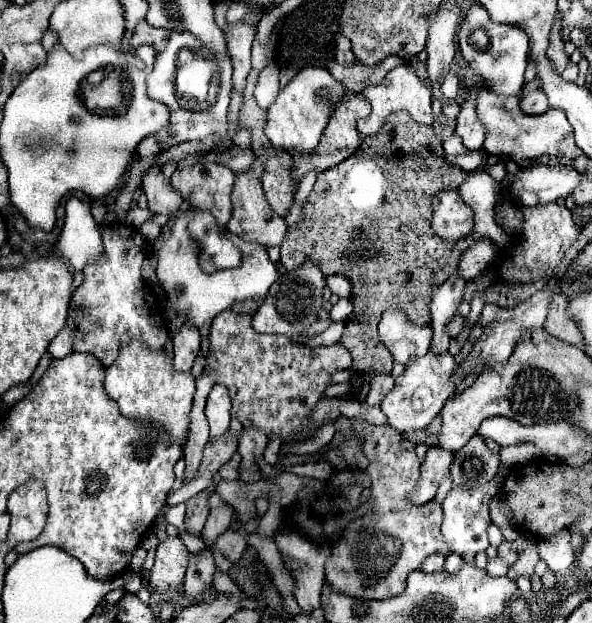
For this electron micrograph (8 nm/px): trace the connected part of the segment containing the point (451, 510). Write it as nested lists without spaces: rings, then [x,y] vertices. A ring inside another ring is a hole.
[[[492,479],[480,489],[464,489],[464,487],[452,487],[448,495],[442,501],[444,509],[444,521],[442,521],[442,537],[446,539],[448,547],[456,555],[476,555],[480,551],[488,549],[488,525],[490,525],[490,513],[488,513],[488,499],[500,495],[502,491],[502,479]]]

